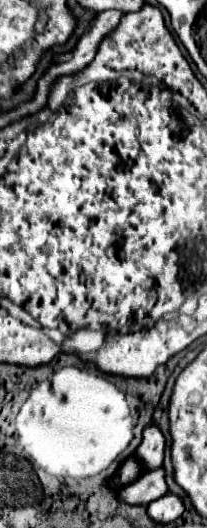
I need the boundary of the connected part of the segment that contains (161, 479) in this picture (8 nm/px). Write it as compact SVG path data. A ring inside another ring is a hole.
M155 468L147 470L139 480L133 484L127 484L121 488L119 498L125 500L127 504L151 504L153 500L161 498L167 494L167 482L165 482L165 470Z

